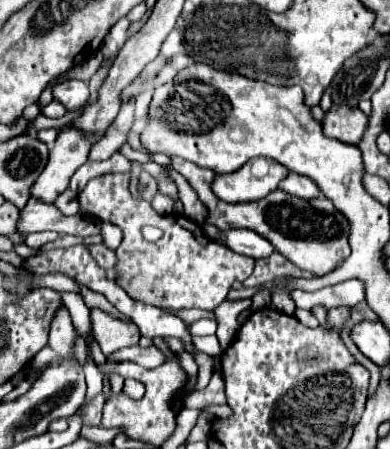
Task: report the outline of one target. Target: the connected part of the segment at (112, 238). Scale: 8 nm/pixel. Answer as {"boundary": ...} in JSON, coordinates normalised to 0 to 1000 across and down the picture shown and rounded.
{"boundary":[[[267,497],[262,501],[262,537],[277,555],[297,555],[313,537],[313,514],[297,506],[297,501],[282,501],[282,497]]]}

